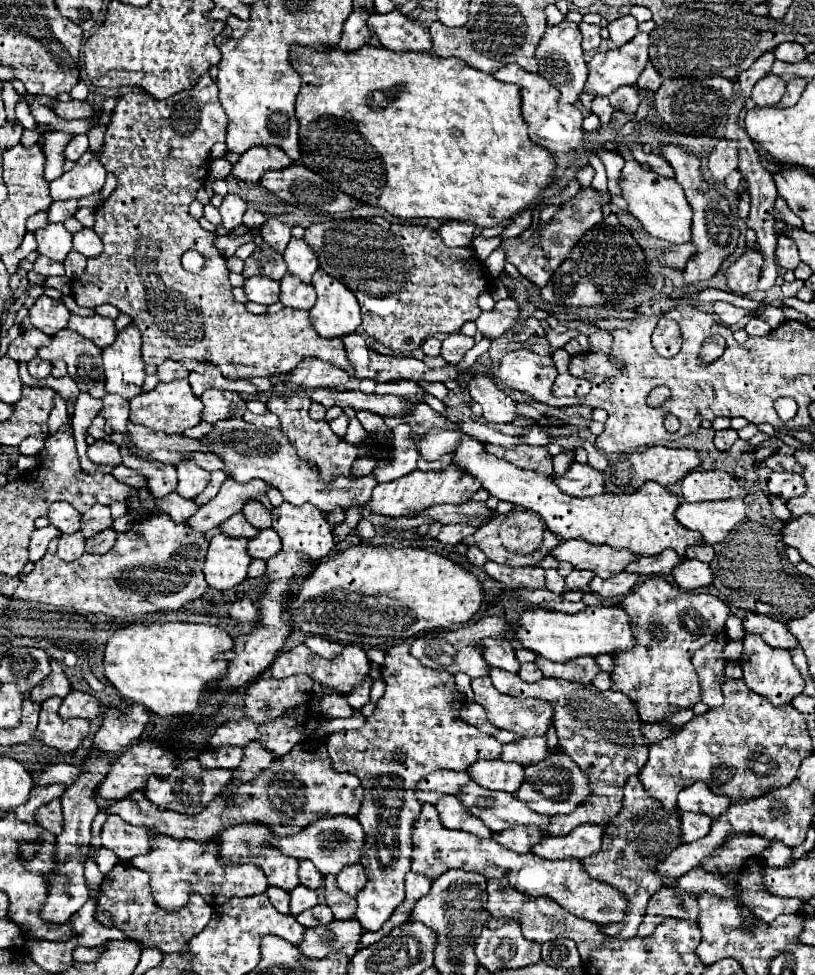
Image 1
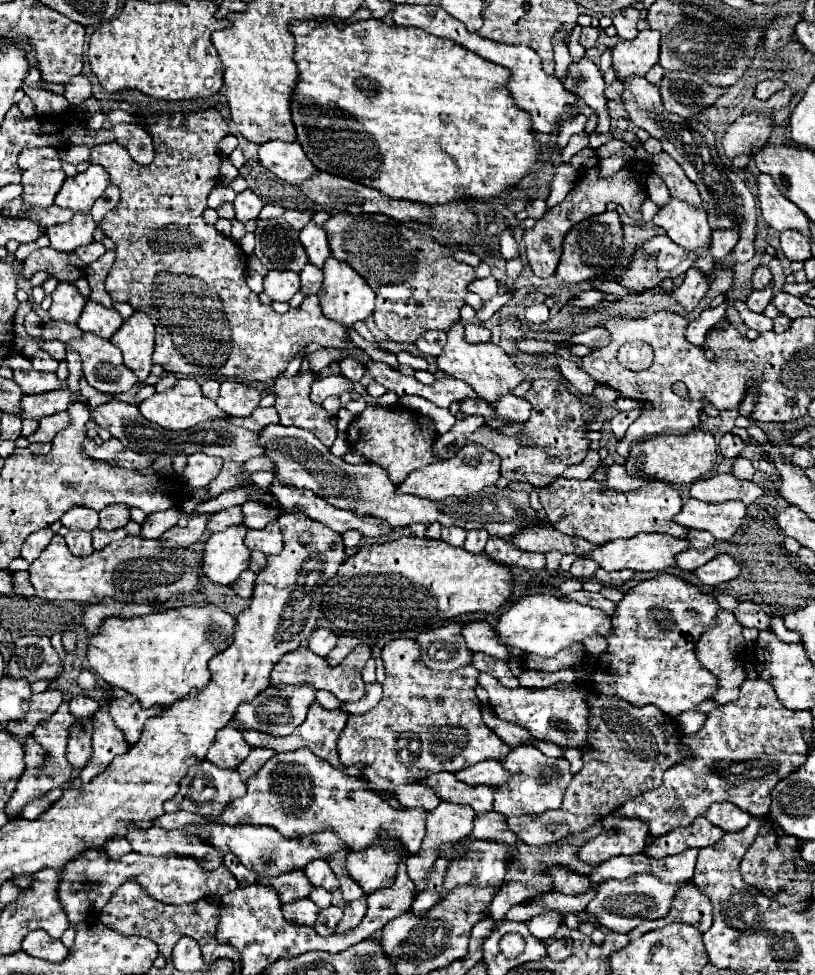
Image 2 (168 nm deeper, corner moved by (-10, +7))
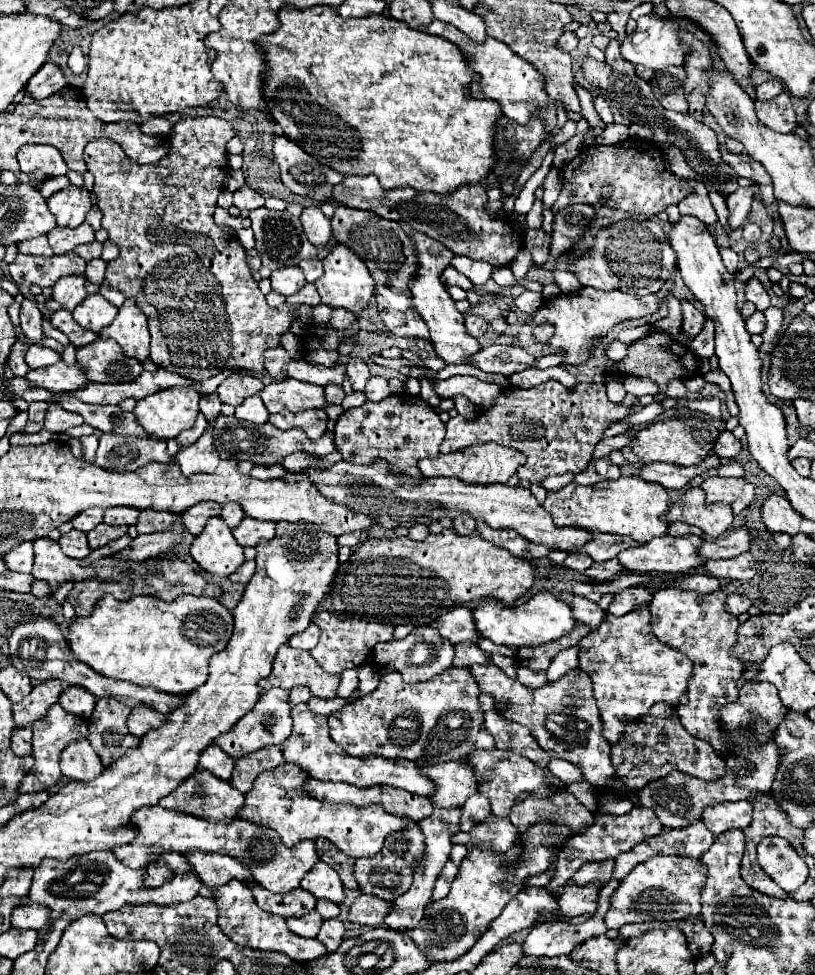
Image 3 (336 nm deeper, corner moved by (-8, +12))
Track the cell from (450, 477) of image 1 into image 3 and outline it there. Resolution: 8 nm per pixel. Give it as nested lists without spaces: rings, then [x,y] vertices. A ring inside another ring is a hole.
[[[494,442],[474,444],[474,446],[468,446],[468,448],[452,452],[452,454],[444,454],[444,456],[440,454],[438,458],[424,458],[418,462],[418,466],[426,478],[456,476],[470,484],[506,484],[508,478],[524,464],[526,464],[526,456],[522,452],[502,446],[502,444],[494,444]]]

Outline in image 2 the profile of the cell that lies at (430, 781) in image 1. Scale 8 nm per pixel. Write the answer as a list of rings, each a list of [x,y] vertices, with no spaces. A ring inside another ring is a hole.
[[[410,783],[408,787],[394,787],[388,791],[392,791],[396,799],[408,809],[422,807],[426,811],[432,811],[438,803],[442,803],[442,799],[436,799],[436,791],[432,791],[432,787],[426,783]]]

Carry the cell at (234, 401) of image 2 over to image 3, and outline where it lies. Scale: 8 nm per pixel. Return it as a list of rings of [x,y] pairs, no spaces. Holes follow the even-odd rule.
[[[232,374],[218,386],[218,398],[224,404],[238,406],[246,396],[258,394],[264,388],[262,380],[258,376],[242,376],[242,374]]]

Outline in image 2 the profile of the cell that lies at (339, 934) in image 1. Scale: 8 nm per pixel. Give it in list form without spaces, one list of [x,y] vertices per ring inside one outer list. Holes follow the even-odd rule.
[[[360,897],[360,899],[348,903],[344,907],[344,919],[336,925],[334,933],[346,933],[346,931],[356,929],[364,915],[366,915],[366,897]]]

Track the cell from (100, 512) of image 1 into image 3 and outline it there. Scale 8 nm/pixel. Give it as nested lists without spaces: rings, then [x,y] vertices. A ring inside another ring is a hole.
[[[116,506],[116,508],[108,508],[104,510],[104,522],[106,524],[124,524],[124,526],[132,526],[138,522],[140,512],[134,508],[126,508],[126,506]]]

